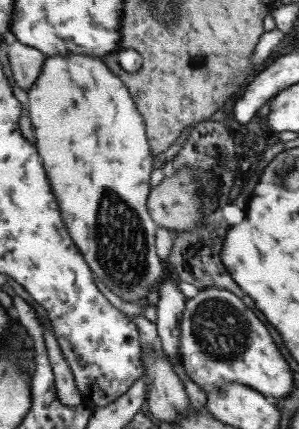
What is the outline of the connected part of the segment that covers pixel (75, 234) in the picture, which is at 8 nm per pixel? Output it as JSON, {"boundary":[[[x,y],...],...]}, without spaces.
{"boundary":[[[69,53],[65,56],[47,57],[39,80],[31,86],[31,89],[27,90],[27,110],[31,118],[33,134],[36,137],[37,150],[40,151],[54,192],[58,195],[59,205],[61,205],[63,217],[67,229],[70,230],[71,237],[74,238],[82,253],[86,255],[86,261],[90,263],[91,269],[94,270],[94,274],[102,284],[106,285],[121,300],[141,303],[149,298],[147,295],[149,288],[161,278],[161,262],[155,256],[155,226],[153,226],[153,222],[148,216],[146,206],[153,163],[151,163],[151,154],[149,153],[142,116],[135,108],[135,103],[131,99],[131,91],[127,88],[126,83],[123,82],[122,78],[119,78],[119,75],[115,76],[113,72],[114,70],[111,70],[101,58],[93,58],[93,56],[85,56],[85,54]]]}

